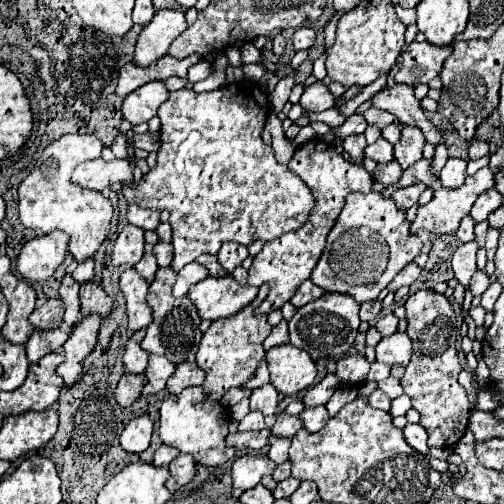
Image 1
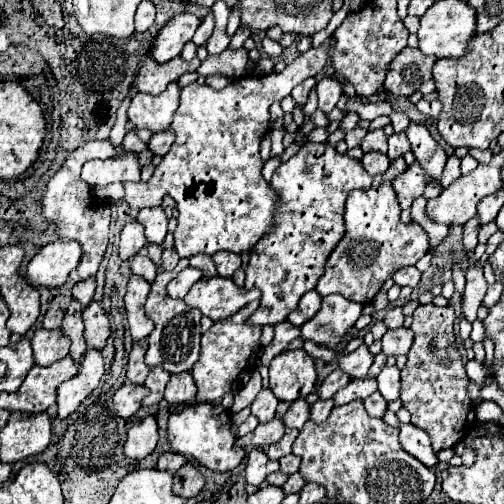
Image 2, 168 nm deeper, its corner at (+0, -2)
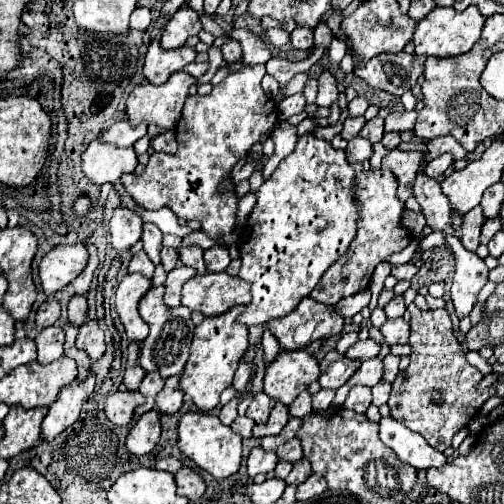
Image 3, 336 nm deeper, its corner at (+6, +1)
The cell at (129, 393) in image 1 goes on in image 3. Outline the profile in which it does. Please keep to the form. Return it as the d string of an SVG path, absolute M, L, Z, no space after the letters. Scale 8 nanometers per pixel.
M120 389L112 395L108 395L106 399L106 407L104 407L104 413L106 417L122 427L122 425L128 425L132 421L132 415L134 415L134 409L138 405L144 405L144 397L140 391L128 391L128 389Z

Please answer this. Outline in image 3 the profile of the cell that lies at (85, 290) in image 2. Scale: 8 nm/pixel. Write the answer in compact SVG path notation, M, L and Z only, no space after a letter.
M74 295L70 305L68 305L68 323L74 327L84 325L86 321L86 313L88 313L88 303L84 295Z

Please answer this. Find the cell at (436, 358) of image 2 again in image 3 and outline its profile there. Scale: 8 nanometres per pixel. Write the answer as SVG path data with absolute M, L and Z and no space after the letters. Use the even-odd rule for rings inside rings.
M410 305L410 365L404 373L392 383L392 393L388 399L390 415L404 423L410 431L420 433L434 449L446 451L452 443L452 437L468 425L468 421L480 411L490 393L478 393L476 385L482 381L482 373L466 361L466 349L460 345L452 331L452 321L446 309L420 311L416 305ZM432 389L440 389L444 399L442 405L430 401Z

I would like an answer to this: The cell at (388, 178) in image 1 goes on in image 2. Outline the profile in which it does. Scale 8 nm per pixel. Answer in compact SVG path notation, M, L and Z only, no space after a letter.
M368 152L368 154L364 154L364 158L360 162L370 176L382 176L390 166L390 158L380 152Z

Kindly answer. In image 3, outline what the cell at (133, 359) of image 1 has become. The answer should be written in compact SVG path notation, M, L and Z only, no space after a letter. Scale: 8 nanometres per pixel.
M130 343L128 347L128 361L126 361L126 371L124 371L124 385L128 391L136 391L142 383L142 377L146 375L146 371L140 367L140 345L138 343Z

